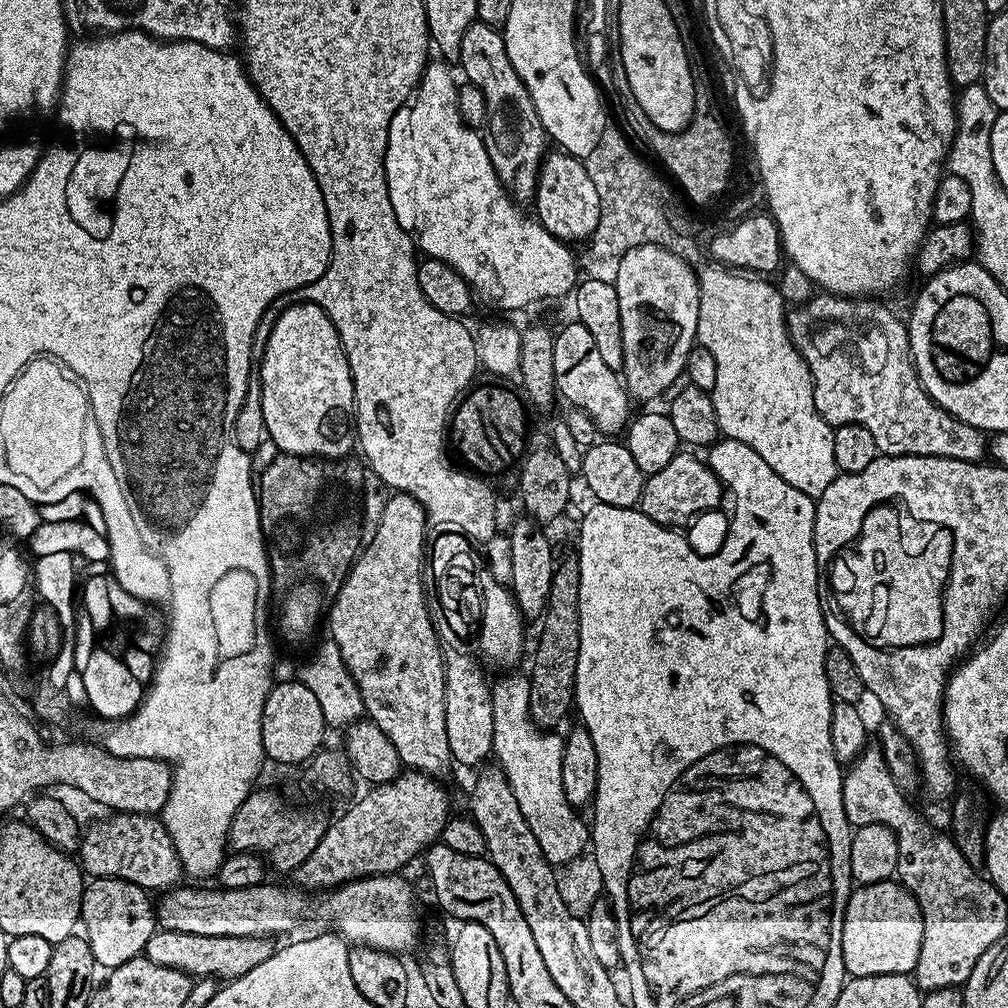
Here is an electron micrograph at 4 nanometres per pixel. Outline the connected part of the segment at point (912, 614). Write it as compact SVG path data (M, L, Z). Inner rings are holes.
M889 503L871 508L856 539L836 552L828 568L829 589L837 609L868 644L885 650L932 644L941 637L943 589L948 582L953 552L952 532L939 527L924 554L916 558L904 556L896 562L896 519L899 517L899 509Z

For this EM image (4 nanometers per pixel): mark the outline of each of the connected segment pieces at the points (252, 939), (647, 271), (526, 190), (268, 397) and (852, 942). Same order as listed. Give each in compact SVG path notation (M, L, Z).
M157 930L146 942L142 955L158 966L185 972L193 978L215 978L220 982L236 980L242 974L250 974L254 966L266 962L278 947L271 936L203 936L182 934L174 930Z
M643 244L631 248L620 260L614 277L618 294L618 314L622 318L622 354L624 366L622 379L629 397L636 400L652 400L660 396L676 379L685 375L687 356L697 343L698 306L700 291L696 272L689 261L661 244Z
M476 21L467 28L462 36L462 43L459 47L459 65L465 74L464 78L474 84L482 96L484 96L486 112L486 129L483 133L486 154L490 156L490 162L494 164L494 170L502 182L502 186L507 190L508 195L517 202L531 201L536 194L536 183L540 177L540 165L544 163L546 147L546 133L542 122L538 118L537 108L533 99L530 98L529 91L526 90L525 83L521 76L514 70L513 63L510 62L506 52L503 33L494 27L480 21Z
M292 302L292 305L277 318L268 332L264 353L258 356L258 380L260 376L260 401L262 418L268 431L267 439L277 444L281 453L323 458L333 462L348 452L344 439L354 428L354 382L344 347L340 345L340 335L330 322L330 318L316 304Z
M895 879L857 887L848 899L842 926L842 958L849 977L878 974L915 973L918 954L922 950L922 914L918 902L903 884Z

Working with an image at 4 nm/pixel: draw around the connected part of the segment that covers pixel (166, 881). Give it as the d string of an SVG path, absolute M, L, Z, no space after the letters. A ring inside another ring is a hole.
M109 815L109 820L87 829L80 841L78 863L92 878L125 880L145 890L160 888L171 890L181 883L182 860L176 857L177 845L172 843L172 833L156 816Z

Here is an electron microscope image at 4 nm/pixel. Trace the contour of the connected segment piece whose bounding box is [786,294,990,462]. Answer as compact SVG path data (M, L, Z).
M816 294L812 299L795 305L796 308L787 313L788 333L794 342L794 346L802 354L806 366L812 375L812 389L814 390L814 406L818 414L827 424L833 426L855 425L857 428L865 428L874 438L878 453L886 456L941 456L942 458L954 458L955 460L965 460L966 462L980 462L985 459L989 451L990 444L985 433L979 428L970 426L958 418L954 418L942 406L938 406L930 398L930 394L922 386L922 382L916 373L916 364L912 360L912 351L908 341L908 325L903 319L900 320L884 304L879 304L876 298L849 298L847 296L834 296L831 294Z

